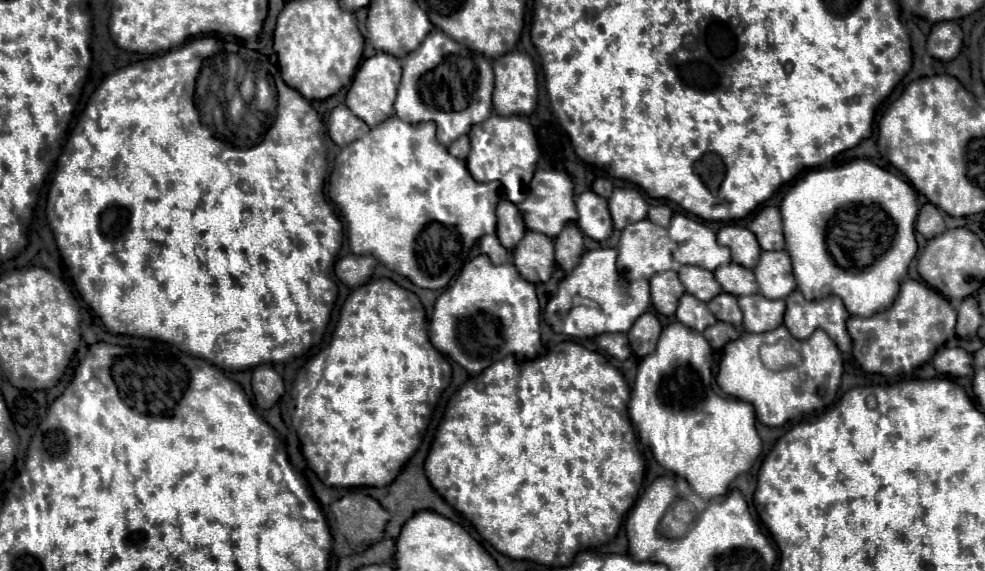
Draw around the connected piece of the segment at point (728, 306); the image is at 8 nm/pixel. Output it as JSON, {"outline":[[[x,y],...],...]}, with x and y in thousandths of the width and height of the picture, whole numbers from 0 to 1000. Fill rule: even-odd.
{"outline":[[[729,515],[727,522],[723,522],[719,529],[719,539],[723,543],[723,550],[731,560],[731,564],[737,564],[737,567],[743,567],[747,574],[751,574],[753,567],[753,546],[749,539],[749,529],[747,529],[747,518],[743,515]]]}

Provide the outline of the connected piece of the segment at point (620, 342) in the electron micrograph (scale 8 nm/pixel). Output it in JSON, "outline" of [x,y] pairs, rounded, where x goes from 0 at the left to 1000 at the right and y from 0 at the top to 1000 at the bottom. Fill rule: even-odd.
{"outline":[[[609,585],[605,588],[605,602],[621,627],[636,630],[640,623],[636,585]]]}

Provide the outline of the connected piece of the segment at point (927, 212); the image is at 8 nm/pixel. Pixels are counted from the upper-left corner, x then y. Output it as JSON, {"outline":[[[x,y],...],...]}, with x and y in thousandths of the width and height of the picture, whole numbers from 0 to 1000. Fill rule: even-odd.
{"outline":[[[938,357],[934,364],[932,385],[930,385],[930,403],[938,417],[948,417],[948,413],[952,413],[952,410],[956,410],[960,403],[958,382],[956,382],[954,368],[948,357]]]}

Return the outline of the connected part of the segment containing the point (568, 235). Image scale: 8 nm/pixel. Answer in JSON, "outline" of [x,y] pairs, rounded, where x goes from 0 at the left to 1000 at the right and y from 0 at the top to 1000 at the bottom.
{"outline":[[[581,389],[569,406],[566,417],[562,417],[564,427],[564,459],[573,476],[579,476],[587,459],[593,441],[593,410],[591,403]]]}

